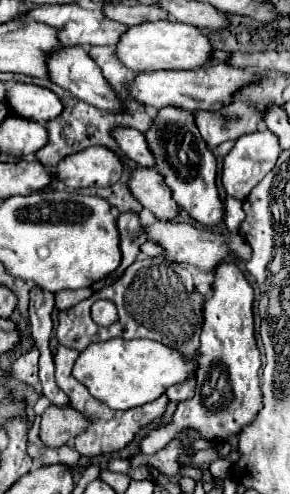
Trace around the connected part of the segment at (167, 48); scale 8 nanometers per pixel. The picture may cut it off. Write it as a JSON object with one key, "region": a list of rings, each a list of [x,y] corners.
{"region":[[[145,22],[141,26],[131,26],[117,44],[119,60],[133,72],[153,72],[153,70],[195,70],[205,66],[213,56],[211,40],[199,32],[195,26],[183,22]]]}

